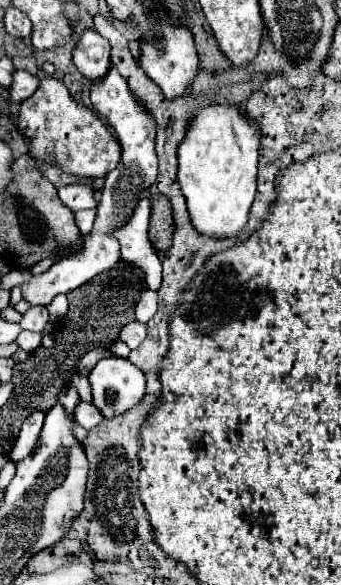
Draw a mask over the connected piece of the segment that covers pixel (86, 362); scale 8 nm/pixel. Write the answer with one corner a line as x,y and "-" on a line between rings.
90,350
90,352
80,360
80,370
78,370
78,372
80,372
82,376
88,376
90,370
94,368
94,364
96,364
98,360
106,358
106,356
110,356
108,350

